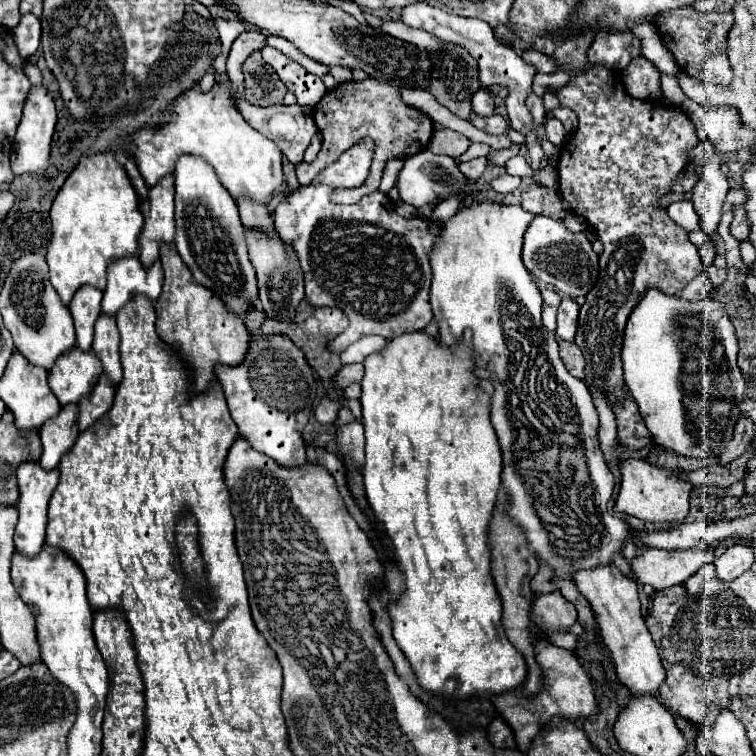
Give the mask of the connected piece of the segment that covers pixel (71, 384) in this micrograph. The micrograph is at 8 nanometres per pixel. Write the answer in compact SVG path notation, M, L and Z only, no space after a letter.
M74 346L54 362L48 374L48 384L60 404L66 406L90 394L100 374L102 362L98 362L96 354L92 350L84 352Z

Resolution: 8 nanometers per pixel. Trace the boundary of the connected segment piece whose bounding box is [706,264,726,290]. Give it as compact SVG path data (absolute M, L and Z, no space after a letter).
M714 264L706 268L706 274L710 276L710 282L712 282L712 288L714 288L714 290L716 290L718 286L722 286L722 280L726 280L726 270L720 270L720 268L716 268Z

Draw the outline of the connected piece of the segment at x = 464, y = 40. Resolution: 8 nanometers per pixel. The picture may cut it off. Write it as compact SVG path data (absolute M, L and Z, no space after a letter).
M416 2L416 4L406 6L402 10L402 14L400 14L400 20L410 28L420 28L420 30L426 30L426 32L434 34L440 40L456 42L456 44L464 46L480 66L480 82L482 82L482 86L492 86L492 84L508 86L510 94L506 98L506 108L508 108L510 128L524 134L524 136L534 128L534 118L528 112L524 100L532 92L532 78L534 78L536 70L534 70L534 66L526 64L514 48L498 42L496 36L494 36L494 30L486 22L474 20L474 18L460 18L460 16L448 14L448 12L440 10L440 8L428 6L424 2Z

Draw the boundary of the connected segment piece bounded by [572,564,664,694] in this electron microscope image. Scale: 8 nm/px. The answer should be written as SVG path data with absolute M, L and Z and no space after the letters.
M614 564L610 566L596 566L594 570L580 570L578 574L574 574L572 578L576 582L578 592L590 602L602 642L606 644L606 648L612 654L614 666L616 666L616 674L620 678L620 682L634 694L658 694L658 686L664 682L664 668L660 664L658 658L658 648L644 624L644 618L640 614L640 600L638 600L638 590L636 590L636 582L626 578Z

